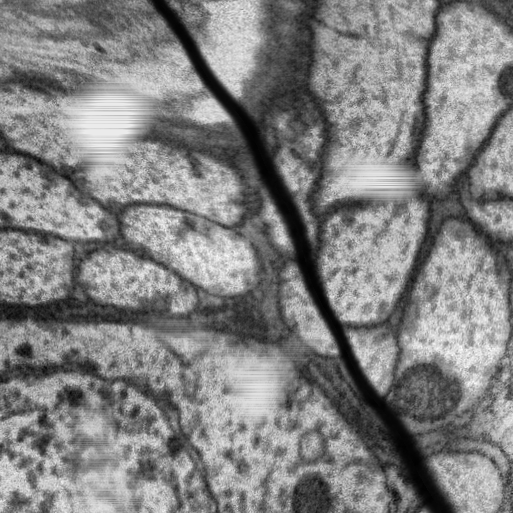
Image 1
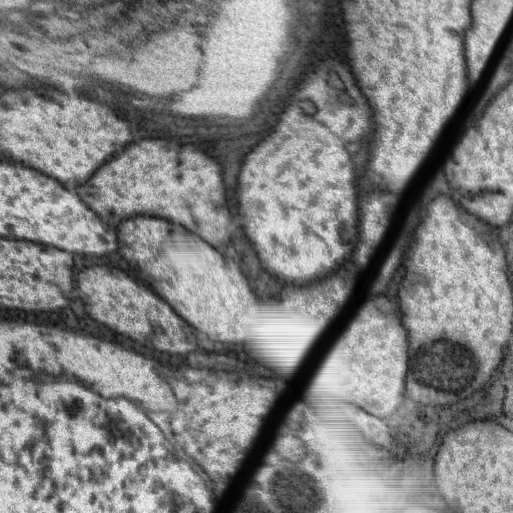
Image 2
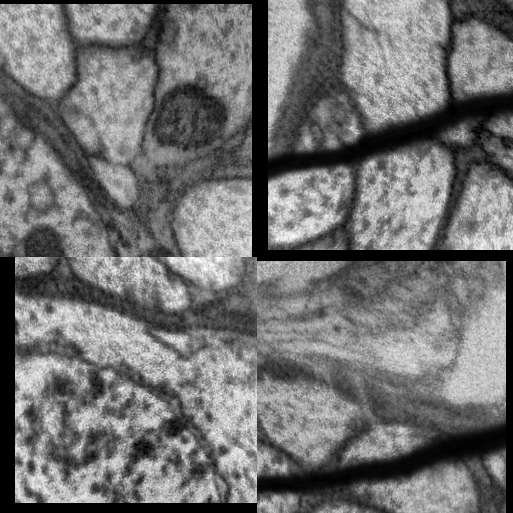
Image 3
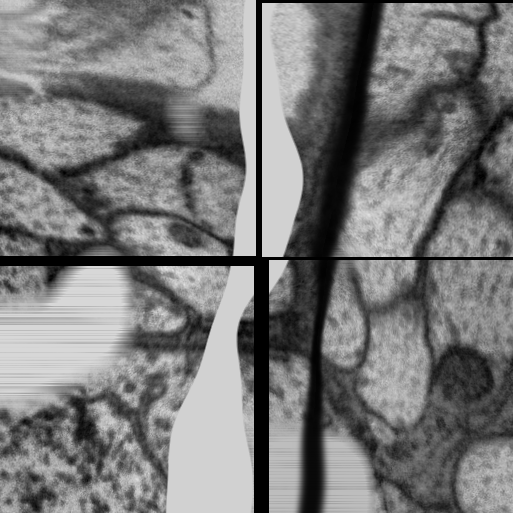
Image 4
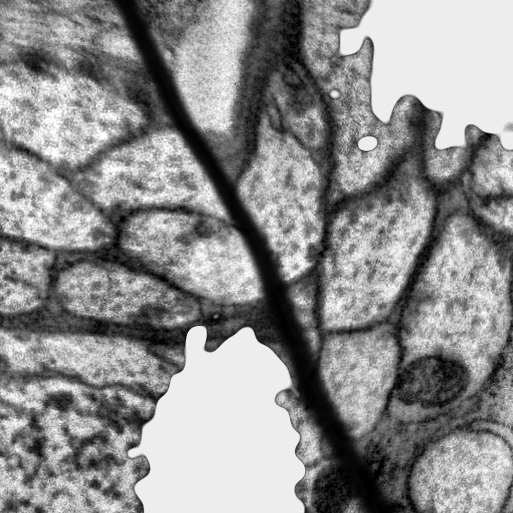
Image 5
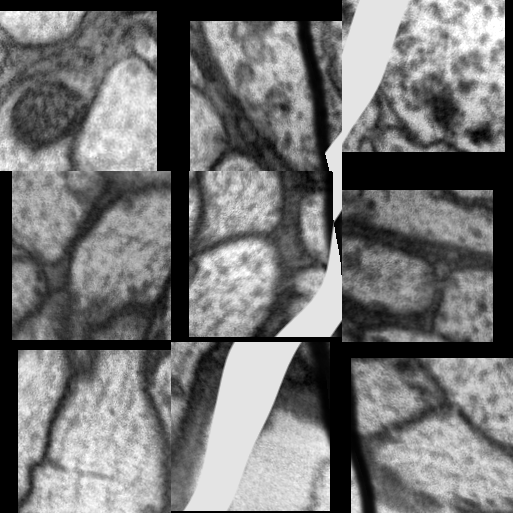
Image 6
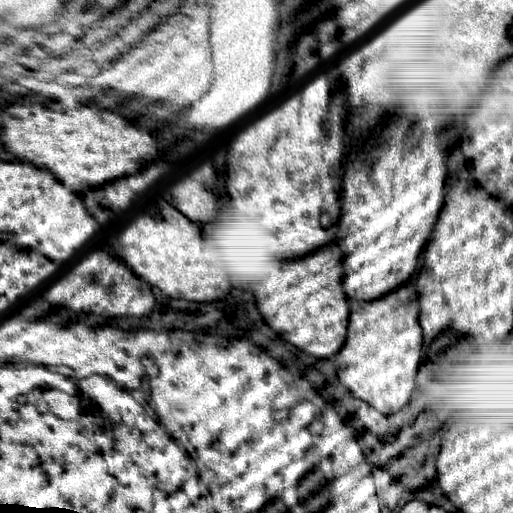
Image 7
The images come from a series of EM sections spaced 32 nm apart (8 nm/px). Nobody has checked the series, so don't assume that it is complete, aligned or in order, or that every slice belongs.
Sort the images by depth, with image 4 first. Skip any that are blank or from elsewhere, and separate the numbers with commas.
4, 7, 6, 2, 5, 1, 3

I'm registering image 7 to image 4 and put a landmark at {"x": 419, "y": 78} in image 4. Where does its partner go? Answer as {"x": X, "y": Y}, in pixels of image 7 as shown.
{"x": 380, "y": 48}

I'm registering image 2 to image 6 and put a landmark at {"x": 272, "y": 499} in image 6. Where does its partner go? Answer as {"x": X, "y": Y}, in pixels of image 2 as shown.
{"x": 237, "y": 35}

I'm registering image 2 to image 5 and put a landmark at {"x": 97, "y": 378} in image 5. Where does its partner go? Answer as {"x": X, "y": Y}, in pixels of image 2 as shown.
{"x": 106, "y": 390}

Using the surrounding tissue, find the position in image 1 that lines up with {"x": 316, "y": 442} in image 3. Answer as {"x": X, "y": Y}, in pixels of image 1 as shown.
{"x": 67, "y": 148}

